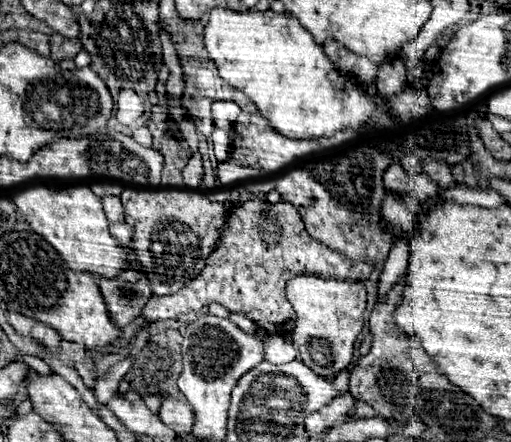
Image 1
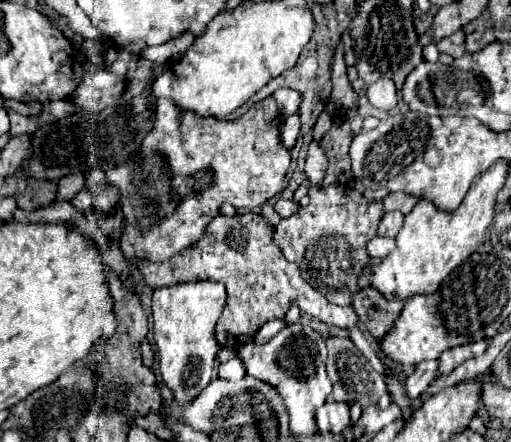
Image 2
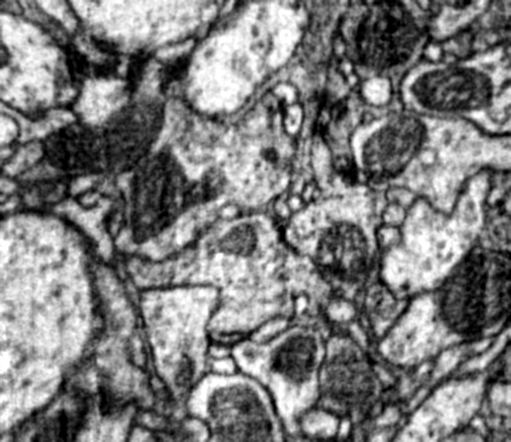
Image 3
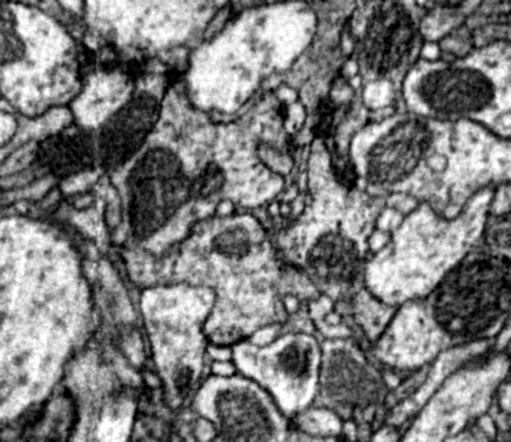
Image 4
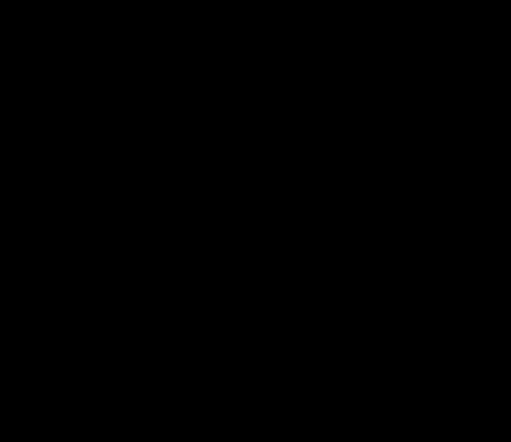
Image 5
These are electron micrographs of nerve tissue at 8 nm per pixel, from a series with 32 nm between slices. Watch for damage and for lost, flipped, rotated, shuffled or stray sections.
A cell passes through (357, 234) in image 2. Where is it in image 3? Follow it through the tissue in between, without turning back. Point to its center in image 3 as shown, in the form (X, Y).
(340, 231)

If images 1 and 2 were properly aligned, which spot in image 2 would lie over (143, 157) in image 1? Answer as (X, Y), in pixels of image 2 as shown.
(369, 143)

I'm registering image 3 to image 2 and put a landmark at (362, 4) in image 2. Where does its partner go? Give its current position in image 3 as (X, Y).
(356, 1)

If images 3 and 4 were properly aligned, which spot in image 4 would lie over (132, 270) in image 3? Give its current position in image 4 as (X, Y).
(133, 269)

